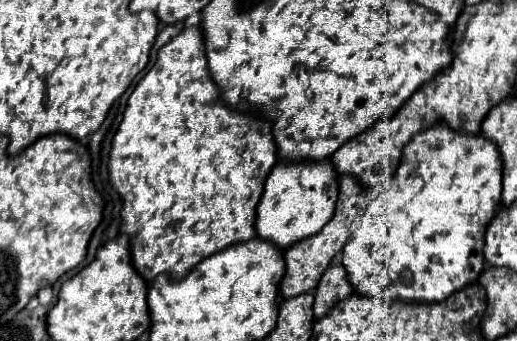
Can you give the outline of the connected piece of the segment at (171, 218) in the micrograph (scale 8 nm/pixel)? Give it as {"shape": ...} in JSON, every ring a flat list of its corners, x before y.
{"shape":[[186,27,178,37,174,37,168,45,164,45,158,53,158,61,154,63,154,67,138,81,138,85,134,87,128,105,124,109,124,117,122,123,118,125,118,131,112,139,112,149,110,149,110,161,108,161,108,177,110,177,110,185,112,189,120,195,122,199,122,211,120,211,120,235,128,235,130,239,130,257,132,257,132,267,136,269,136,273,140,273,146,281,152,281,156,275,164,273,168,275,170,281,182,281,202,259,214,255,216,251,222,251,230,245,236,243,246,243,250,239,254,239,256,231,254,231,254,221,256,221,256,205,262,197,264,191,264,181,270,175,272,167,276,165,276,143,272,143,272,133,268,123,260,123,258,119,252,119,248,115,230,111,228,107,224,107,218,89,212,81,212,77,208,75,208,65,206,65,206,53,204,53,204,41,202,41,202,33,200,27]]}

